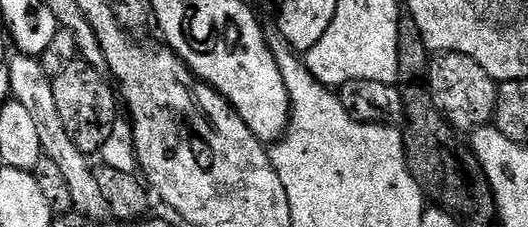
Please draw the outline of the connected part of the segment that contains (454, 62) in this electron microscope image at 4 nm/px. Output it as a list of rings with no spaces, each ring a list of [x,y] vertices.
[[[443,54],[442,59],[429,72],[428,94],[434,99],[434,104],[438,106],[439,111],[446,116],[446,119],[454,128],[455,132],[473,133],[480,127],[487,126],[493,120],[494,110],[498,105],[498,83],[488,73],[484,73],[481,65],[476,65],[476,61],[472,61],[472,57],[464,57],[463,55]]]

